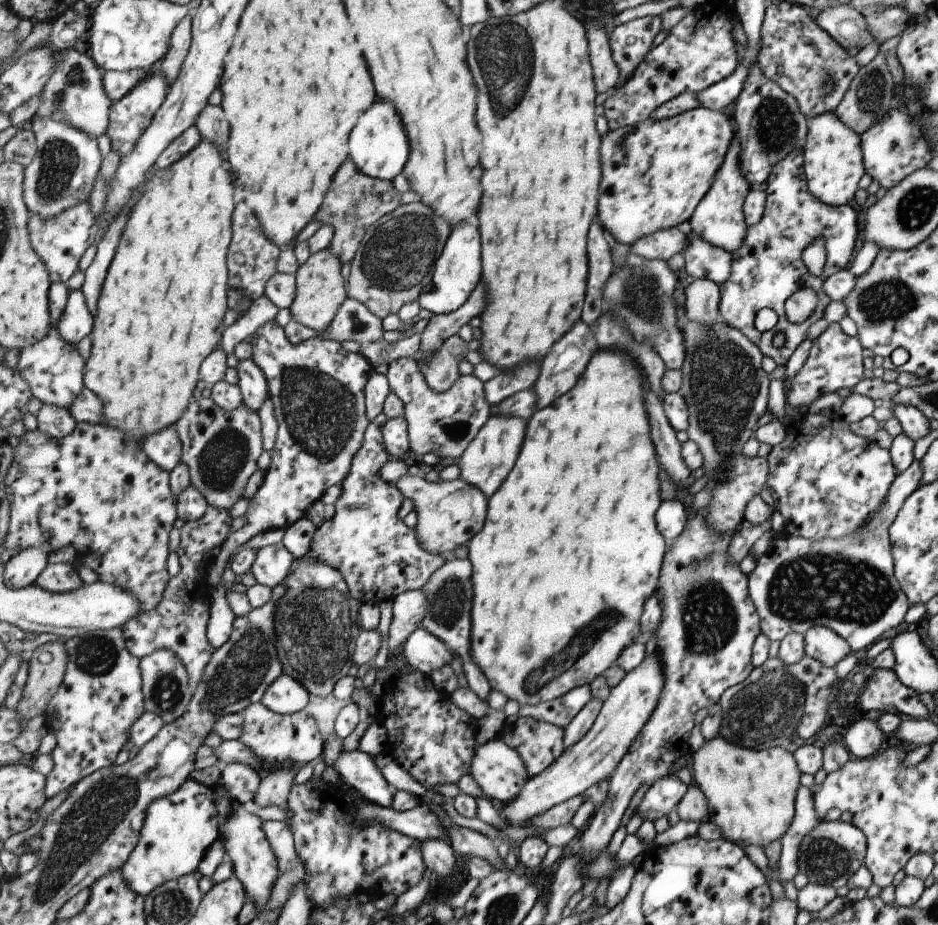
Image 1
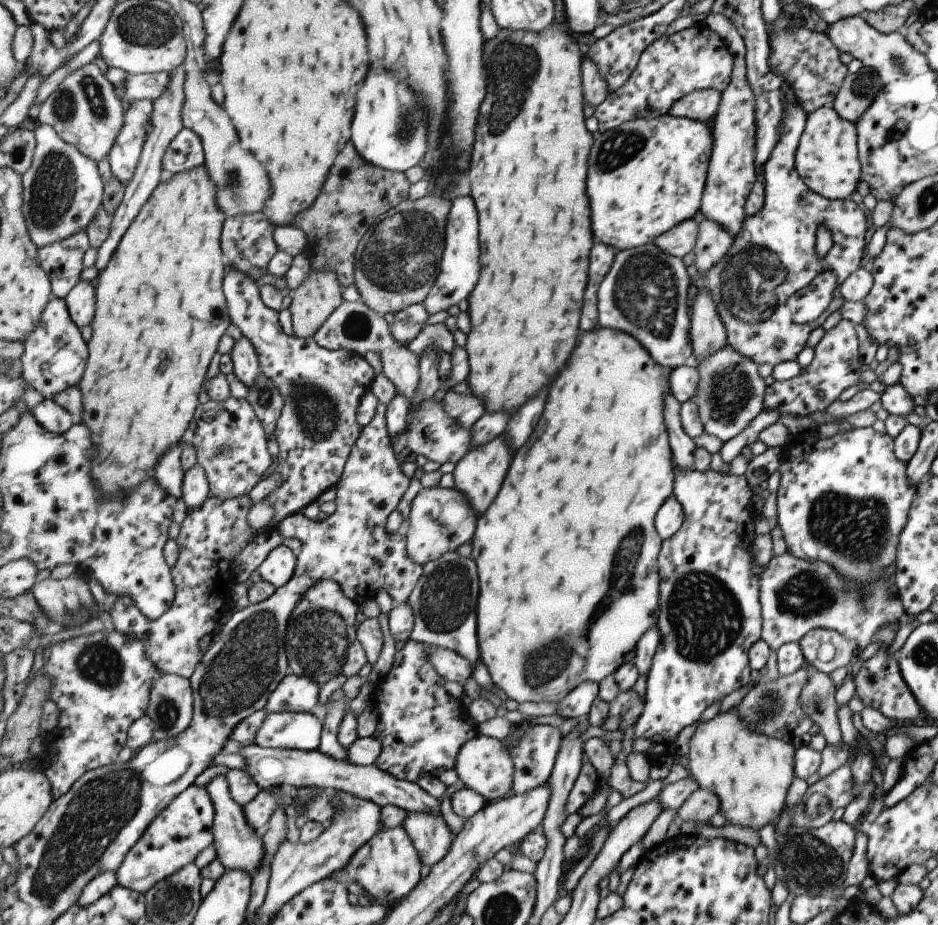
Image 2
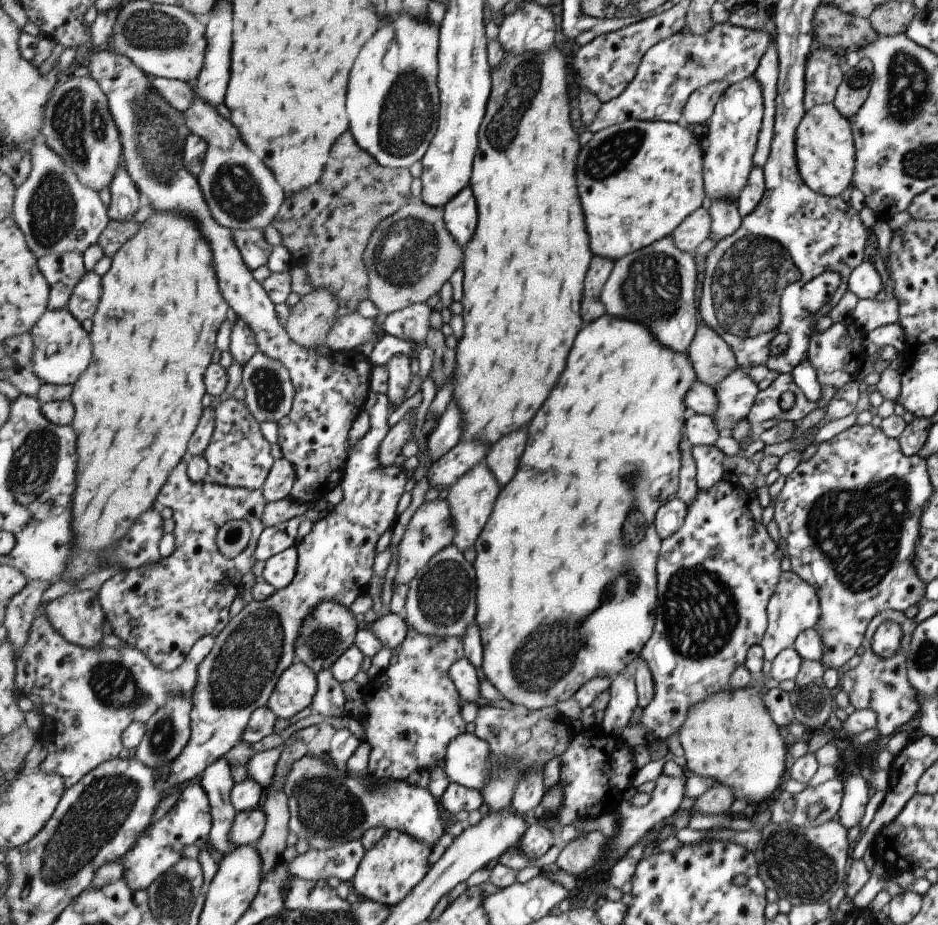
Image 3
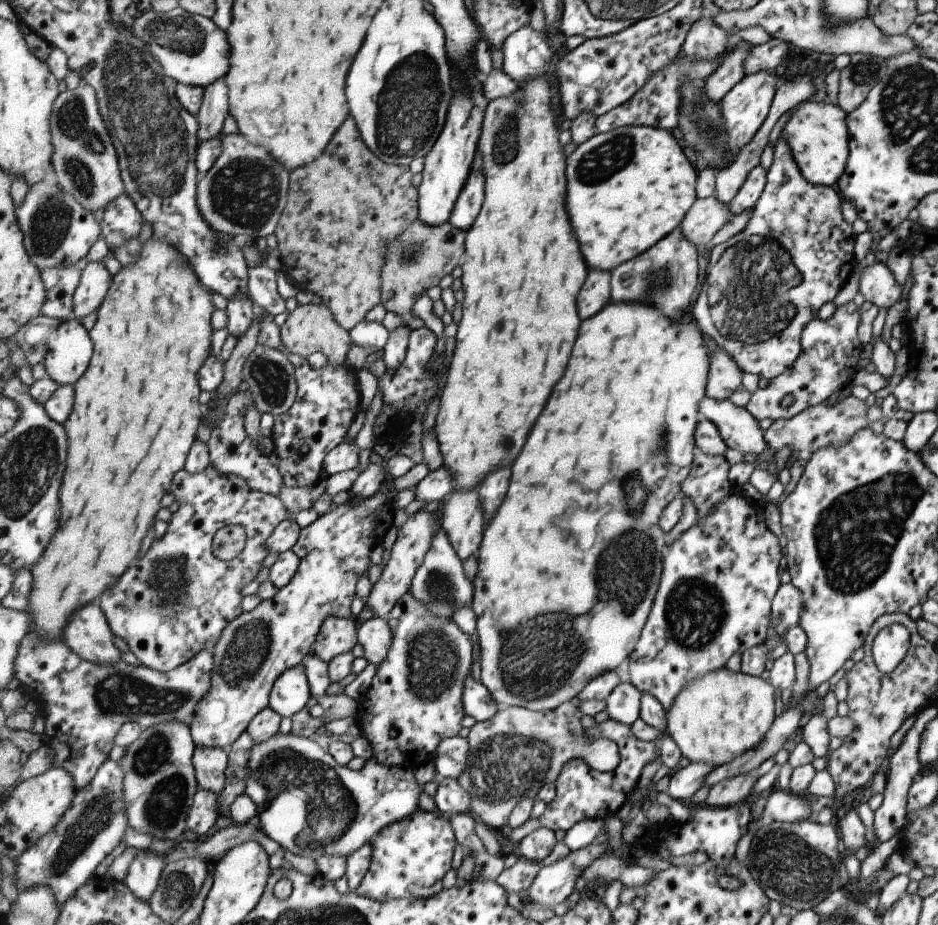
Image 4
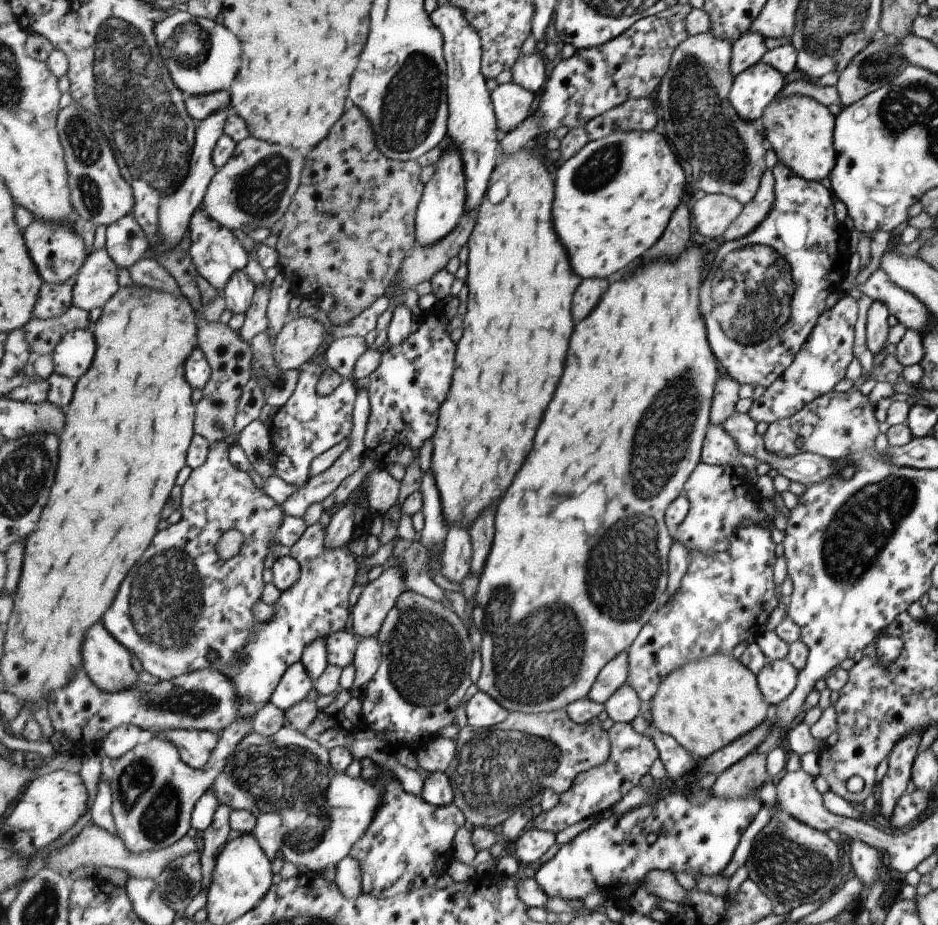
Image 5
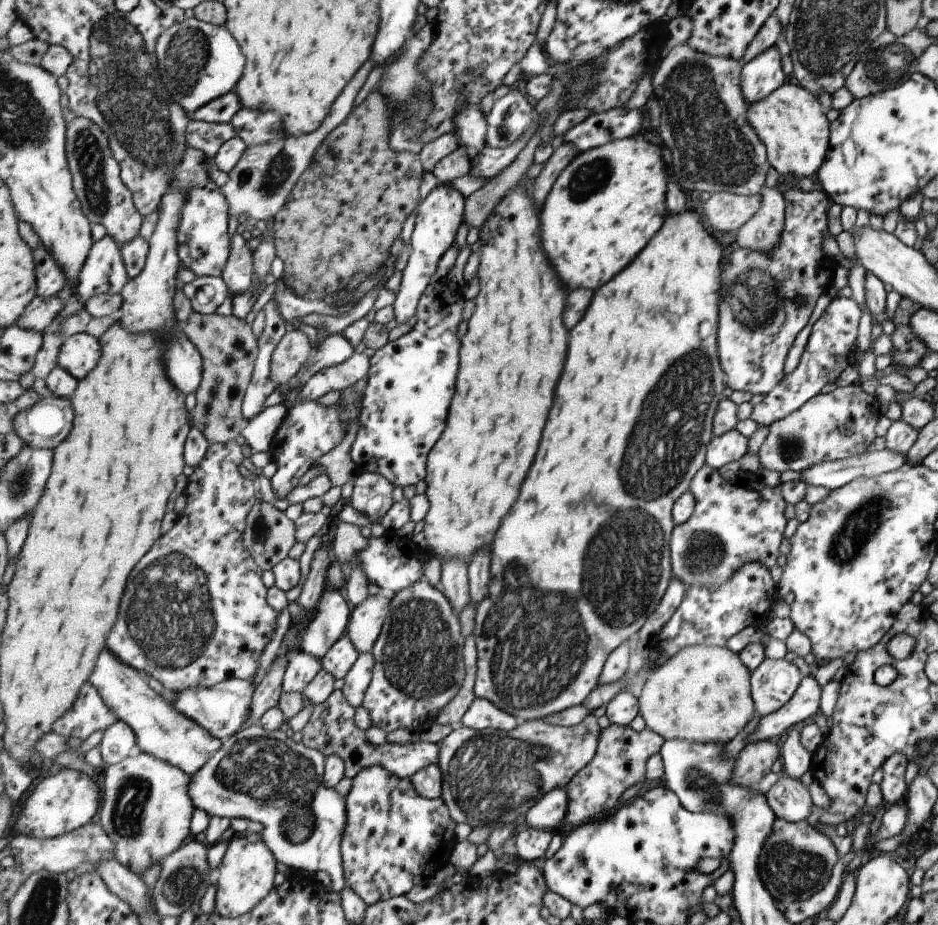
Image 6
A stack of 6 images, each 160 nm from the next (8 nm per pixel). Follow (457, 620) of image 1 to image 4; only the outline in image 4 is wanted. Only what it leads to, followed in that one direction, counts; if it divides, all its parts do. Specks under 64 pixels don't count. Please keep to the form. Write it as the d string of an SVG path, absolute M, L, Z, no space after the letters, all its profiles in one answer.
M444 526L439 527L434 534L423 564L416 572L410 593L417 600L424 602L436 615L452 619L453 611L456 611L456 608L472 606L474 592L474 582L467 578L462 558L451 544Z

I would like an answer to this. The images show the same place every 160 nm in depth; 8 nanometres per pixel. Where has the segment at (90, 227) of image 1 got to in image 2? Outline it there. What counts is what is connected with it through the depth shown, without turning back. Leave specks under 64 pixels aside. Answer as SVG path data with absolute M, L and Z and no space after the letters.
M81 231L52 245L38 247L40 265L52 277L55 297L64 299L81 282L85 268L83 256L91 247L87 231Z

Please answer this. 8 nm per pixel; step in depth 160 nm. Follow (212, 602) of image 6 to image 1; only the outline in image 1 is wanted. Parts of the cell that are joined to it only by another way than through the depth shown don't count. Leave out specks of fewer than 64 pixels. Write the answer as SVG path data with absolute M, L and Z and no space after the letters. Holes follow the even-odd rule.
M175 427L147 437L141 445L148 457L169 474L182 462L182 440ZM213 508L209 511L198 523L181 528L181 541L177 548L181 568L173 580L169 581L164 600L158 608L154 611L143 611L122 626L129 650L140 659L162 648L176 653L187 667L193 690L200 685L205 669L212 660L212 654L216 651L208 636L213 587L206 576L207 570L204 570L205 558L228 540L232 533L232 522L235 520L229 509Z

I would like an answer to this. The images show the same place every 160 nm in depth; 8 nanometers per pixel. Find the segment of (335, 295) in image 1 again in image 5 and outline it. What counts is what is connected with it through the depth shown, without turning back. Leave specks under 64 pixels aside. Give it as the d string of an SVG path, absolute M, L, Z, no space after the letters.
M298 315L290 320L273 340L274 357L280 369L299 371L319 352L328 336L325 326L314 318Z

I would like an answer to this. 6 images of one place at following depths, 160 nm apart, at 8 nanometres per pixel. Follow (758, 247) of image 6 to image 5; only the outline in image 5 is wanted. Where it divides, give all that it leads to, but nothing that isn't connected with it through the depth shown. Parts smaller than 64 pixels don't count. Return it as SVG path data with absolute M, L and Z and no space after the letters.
M765 169L760 178L755 195L744 205L739 217L729 225L723 238L726 241L734 241L741 237L747 237L760 226L761 222L768 216L774 206L775 179L772 177L772 170Z

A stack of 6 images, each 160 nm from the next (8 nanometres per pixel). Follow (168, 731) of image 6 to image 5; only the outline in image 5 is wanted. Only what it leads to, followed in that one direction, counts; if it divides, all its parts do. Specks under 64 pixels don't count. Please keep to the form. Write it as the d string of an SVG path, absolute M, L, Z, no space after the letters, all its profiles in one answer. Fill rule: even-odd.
M99 622L89 632L89 642L85 642L85 670L101 690L121 692L139 682L131 655ZM169 730L164 736L179 748L185 763L195 769L203 768L209 762L218 737L210 731L199 730Z

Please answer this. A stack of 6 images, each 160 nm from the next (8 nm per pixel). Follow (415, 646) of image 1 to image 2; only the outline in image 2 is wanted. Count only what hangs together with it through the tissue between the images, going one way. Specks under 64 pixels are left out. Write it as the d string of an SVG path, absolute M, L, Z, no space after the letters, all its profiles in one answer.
M433 646L429 652L432 663L447 682L453 681L463 685L469 678L473 678L474 666L462 654L451 649Z

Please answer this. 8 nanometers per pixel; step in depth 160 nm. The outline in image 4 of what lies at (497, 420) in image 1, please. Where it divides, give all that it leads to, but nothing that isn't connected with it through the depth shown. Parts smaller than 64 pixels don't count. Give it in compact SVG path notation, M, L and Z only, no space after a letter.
M477 490L451 494L442 520L445 532L463 562L477 555L484 540L486 522Z

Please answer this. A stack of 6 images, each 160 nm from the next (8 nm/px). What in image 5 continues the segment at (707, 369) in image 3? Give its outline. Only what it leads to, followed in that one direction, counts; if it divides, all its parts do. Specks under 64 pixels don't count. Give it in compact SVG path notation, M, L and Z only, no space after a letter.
M722 371L722 375L719 376L719 382L715 386L710 418L711 425L722 426L729 420L729 416L735 411L736 403L738 402L737 388L739 388L737 380Z

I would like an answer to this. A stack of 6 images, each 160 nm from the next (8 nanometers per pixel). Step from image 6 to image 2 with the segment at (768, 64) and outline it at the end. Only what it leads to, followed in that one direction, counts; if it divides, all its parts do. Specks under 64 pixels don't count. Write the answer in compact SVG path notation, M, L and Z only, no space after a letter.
M711 12L704 19L728 42L728 50L732 52L734 61L731 84L727 90L722 92L719 110L711 123L714 147L701 213L704 218L716 220L725 226L732 236L735 236L747 216L744 205L752 190L752 184L758 177L755 171L755 138L757 134L755 94L746 78L747 63L744 61L743 41L727 15Z

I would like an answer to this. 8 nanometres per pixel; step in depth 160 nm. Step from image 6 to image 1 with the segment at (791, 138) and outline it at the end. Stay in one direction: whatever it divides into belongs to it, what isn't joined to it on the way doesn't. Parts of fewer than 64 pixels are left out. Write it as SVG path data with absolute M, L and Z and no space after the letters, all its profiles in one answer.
M827 111L811 117L801 146L802 169L809 192L827 206L852 203L857 182L864 173L859 135Z

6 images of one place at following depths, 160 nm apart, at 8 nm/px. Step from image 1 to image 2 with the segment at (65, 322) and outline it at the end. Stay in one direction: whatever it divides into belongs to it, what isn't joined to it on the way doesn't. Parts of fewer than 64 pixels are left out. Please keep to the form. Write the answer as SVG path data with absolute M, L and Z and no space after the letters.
M81 279L71 293L64 298L68 302L69 312L77 326L91 325L96 313L96 286L90 280Z

